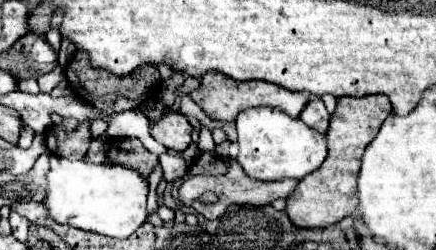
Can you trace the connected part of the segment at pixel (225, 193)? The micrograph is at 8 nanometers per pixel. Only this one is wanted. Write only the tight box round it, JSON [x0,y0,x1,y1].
[180,160,300,220]

